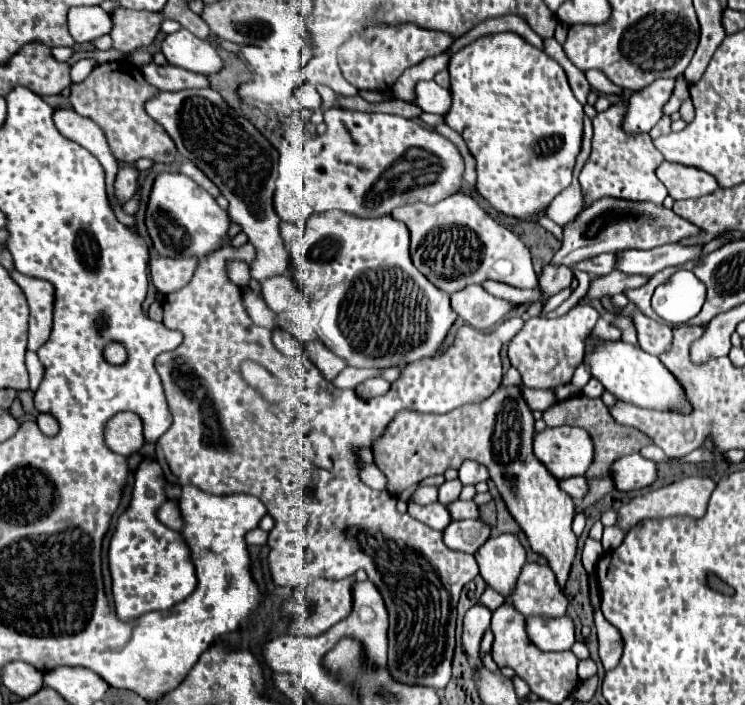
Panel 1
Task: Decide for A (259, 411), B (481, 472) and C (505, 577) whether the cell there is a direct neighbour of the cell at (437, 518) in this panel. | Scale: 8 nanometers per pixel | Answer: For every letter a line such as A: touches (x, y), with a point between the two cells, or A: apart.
A: touches (424, 523)
B: apart
C: apart

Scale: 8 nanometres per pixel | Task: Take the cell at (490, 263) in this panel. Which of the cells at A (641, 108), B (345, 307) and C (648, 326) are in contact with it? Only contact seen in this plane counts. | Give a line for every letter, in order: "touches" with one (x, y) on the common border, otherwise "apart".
A: apart
B: touches (411, 257)
C: apart

